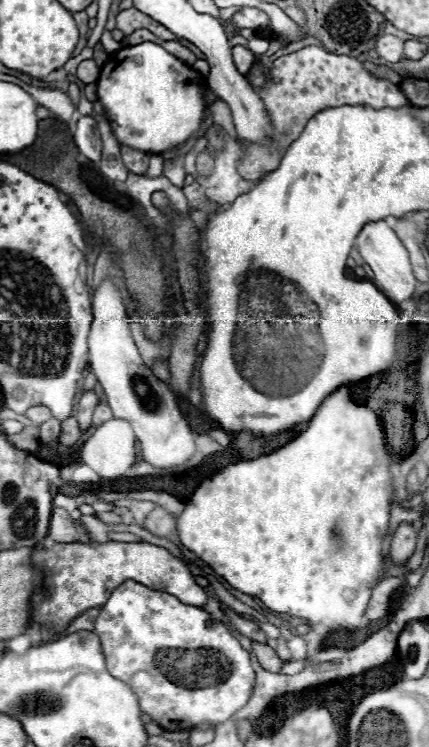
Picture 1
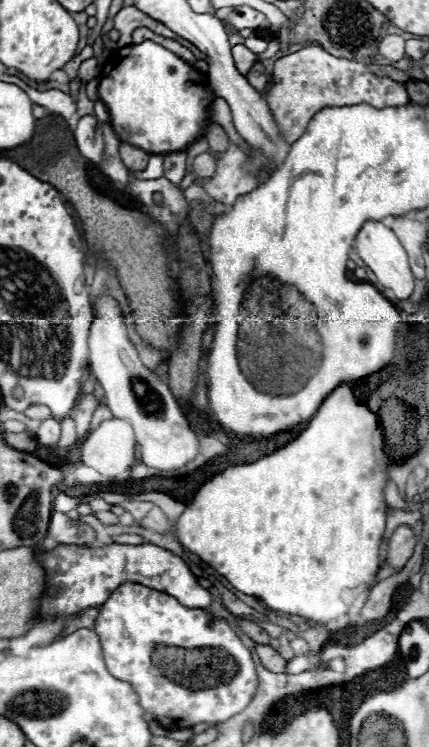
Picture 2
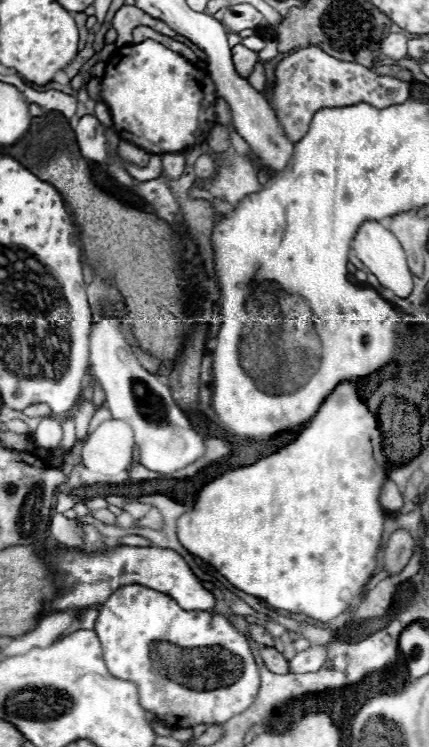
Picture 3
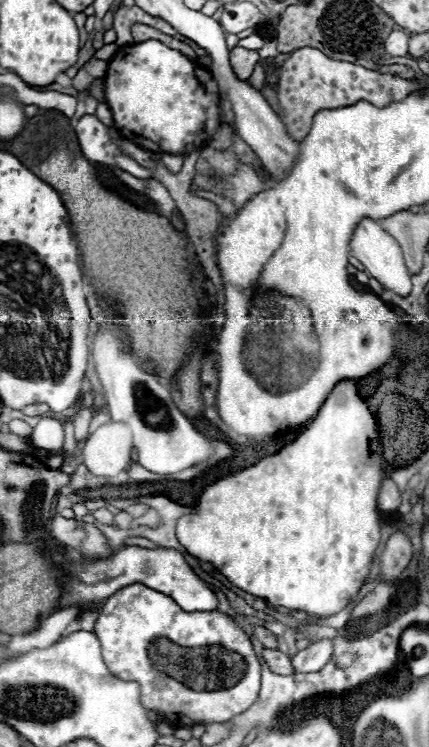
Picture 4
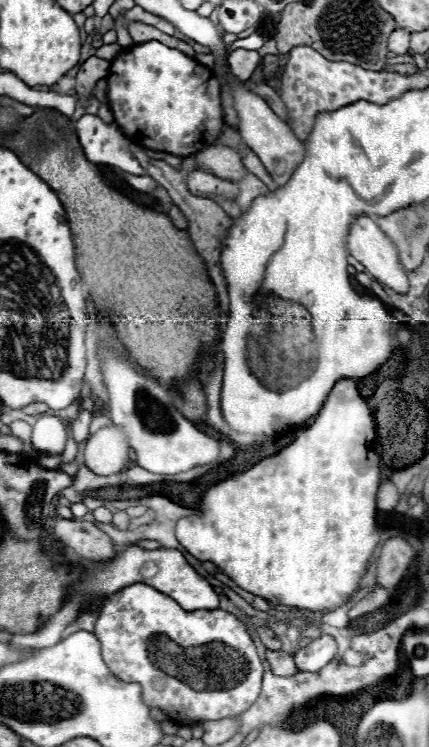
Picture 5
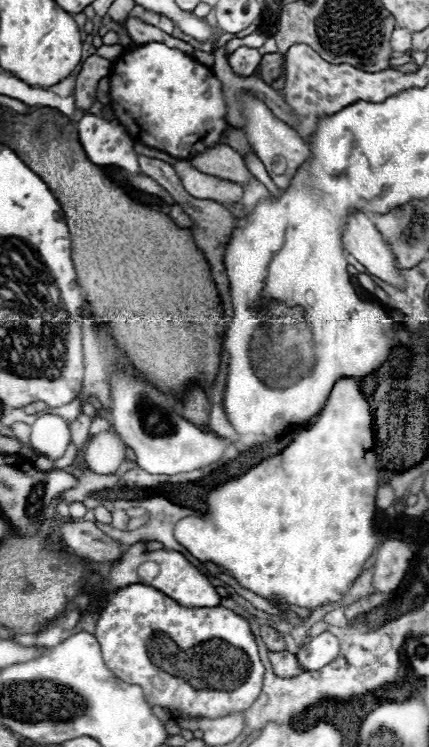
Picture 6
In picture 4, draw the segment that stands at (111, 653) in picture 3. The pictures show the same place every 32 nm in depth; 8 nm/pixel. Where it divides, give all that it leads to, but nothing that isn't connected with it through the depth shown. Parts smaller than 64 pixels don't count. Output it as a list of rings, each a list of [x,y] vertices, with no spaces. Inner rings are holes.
[[[130,584],[130,586],[120,588],[118,592],[114,592],[114,594],[104,602],[104,606],[102,606],[102,610],[100,610],[100,616],[98,616],[98,620],[96,620],[94,632],[96,632],[96,636],[100,638],[102,656],[104,656],[104,662],[106,662],[106,666],[108,666],[108,670],[110,670],[116,678],[120,678],[120,680],[138,682],[138,684],[140,684],[140,700],[142,700],[142,706],[148,708],[148,710],[156,710],[156,712],[158,712],[164,720],[168,720],[174,728],[190,728],[190,726],[194,726],[194,724],[226,722],[226,720],[230,720],[230,718],[242,714],[244,710],[248,710],[248,708],[256,702],[256,698],[258,698],[258,692],[260,692],[260,664],[258,664],[258,658],[256,658],[256,654],[254,654],[254,650],[252,650],[250,638],[244,634],[244,630],[238,628],[238,624],[236,624],[230,616],[226,616],[226,614],[222,614],[222,612],[216,612],[216,610],[212,610],[212,612],[198,612],[198,610],[196,610],[196,612],[186,612],[186,610],[182,610],[170,596],[166,596],[166,594],[162,594],[162,592],[156,592],[156,590],[152,590],[152,588],[144,586],[144,584]],[[170,670],[176,672],[176,674],[180,674],[180,676],[184,676],[184,682],[174,680],[174,678],[170,676]]]

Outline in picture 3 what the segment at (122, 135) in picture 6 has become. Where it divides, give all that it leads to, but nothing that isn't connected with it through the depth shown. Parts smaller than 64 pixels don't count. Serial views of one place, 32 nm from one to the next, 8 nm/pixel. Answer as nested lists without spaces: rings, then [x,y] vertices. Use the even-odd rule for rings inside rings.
[[[82,116],[76,126],[76,140],[84,158],[92,162],[106,162],[108,144],[104,136],[104,126],[96,120],[96,116]],[[126,166],[126,170],[136,178],[136,180],[154,180],[156,178],[156,170],[154,168],[136,168],[136,166]]]

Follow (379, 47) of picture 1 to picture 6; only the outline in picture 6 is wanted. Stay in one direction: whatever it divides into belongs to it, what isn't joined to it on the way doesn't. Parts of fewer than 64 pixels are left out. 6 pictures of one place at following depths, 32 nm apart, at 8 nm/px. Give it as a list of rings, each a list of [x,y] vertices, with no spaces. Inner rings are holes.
[[[396,28],[392,32],[392,38],[390,38],[390,46],[394,52],[408,52],[410,50],[410,32],[406,28]]]

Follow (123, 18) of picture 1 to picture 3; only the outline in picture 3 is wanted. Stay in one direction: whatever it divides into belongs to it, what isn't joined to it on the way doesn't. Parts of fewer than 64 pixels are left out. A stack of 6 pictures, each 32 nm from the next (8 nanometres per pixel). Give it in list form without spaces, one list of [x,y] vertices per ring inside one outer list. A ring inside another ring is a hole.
[[[122,6],[114,16],[114,28],[118,30],[118,40],[116,40],[118,48],[128,44],[132,30],[136,26],[148,26],[148,28],[164,34],[164,36],[170,36],[170,38],[176,36],[176,32],[172,32],[162,20],[156,20],[156,18],[140,12],[140,8],[136,8],[136,6]]]

